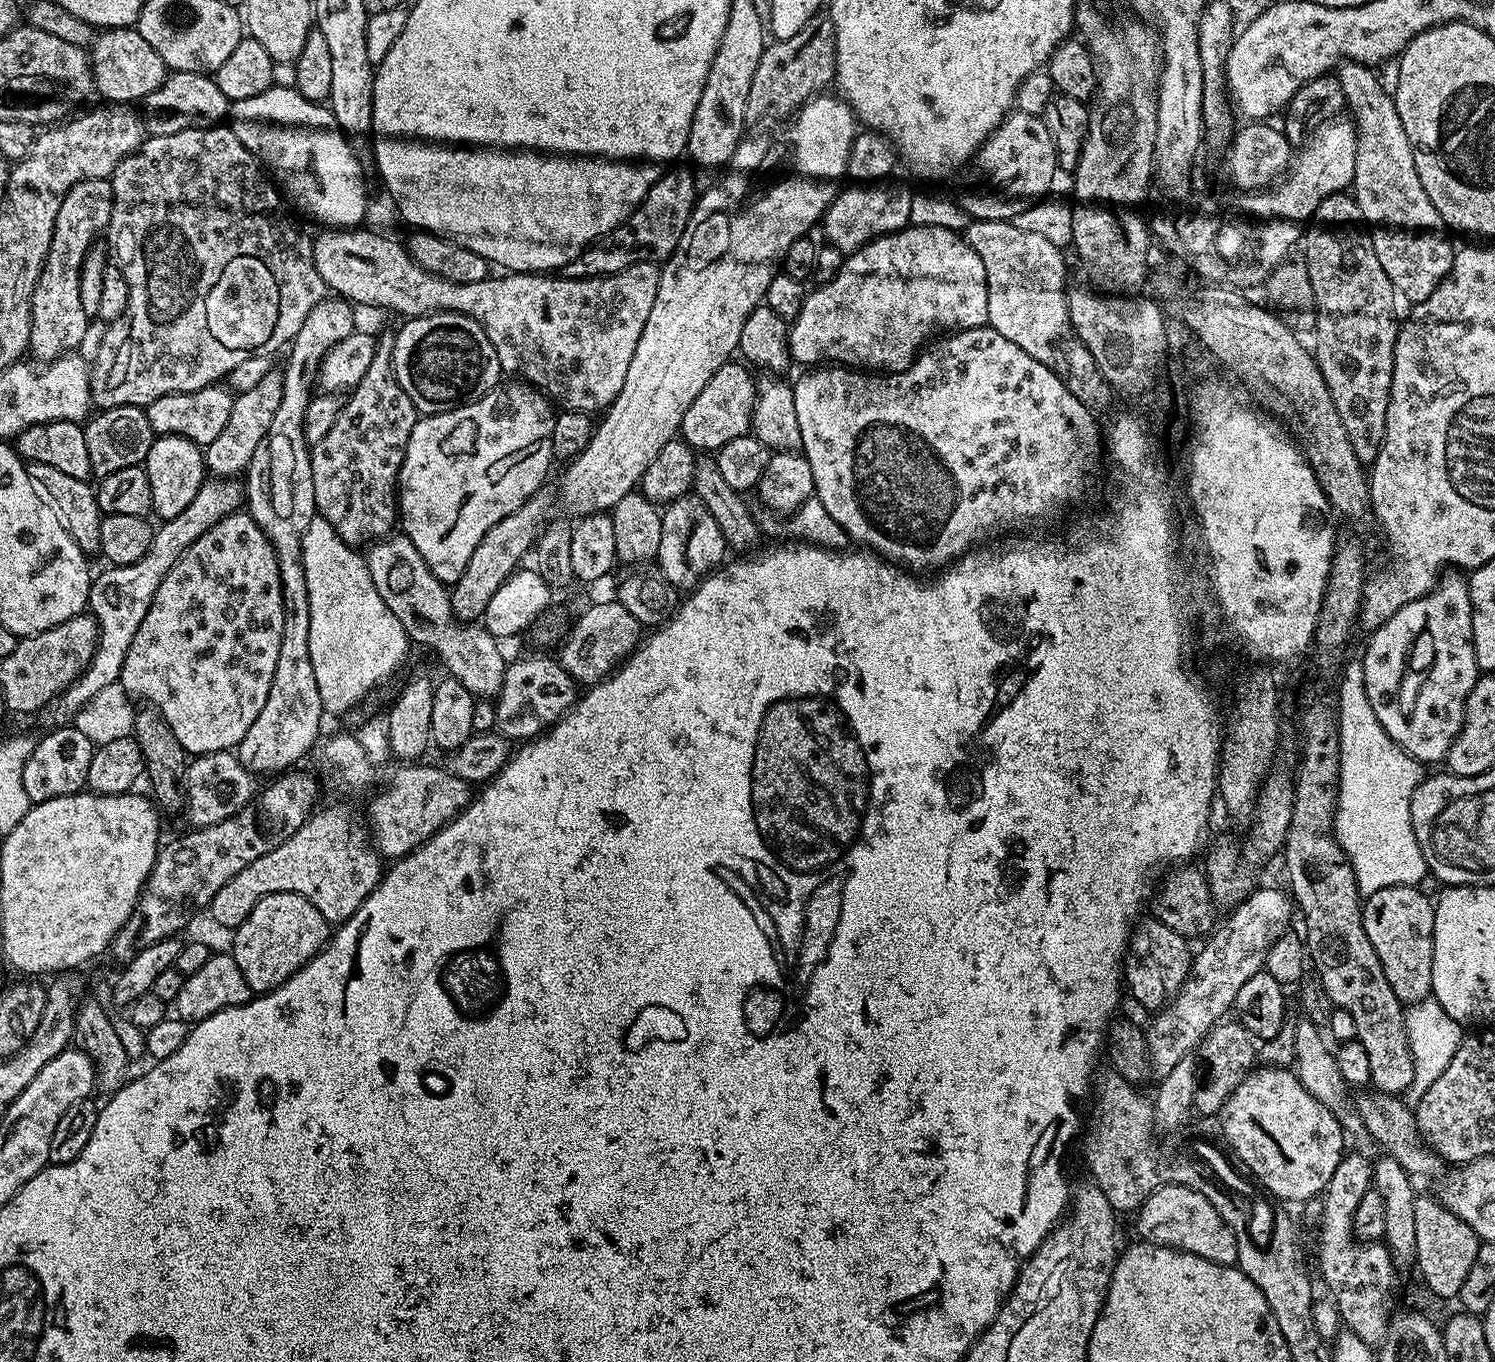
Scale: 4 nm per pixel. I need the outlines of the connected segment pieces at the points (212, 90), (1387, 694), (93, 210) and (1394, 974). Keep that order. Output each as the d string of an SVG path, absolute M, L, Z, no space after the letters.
M172 72L165 76L162 86L151 92L142 102L142 119L148 136L161 136L162 134L178 134L178 130L187 128L211 128L219 125L220 120L229 115L230 102L222 90L218 90L215 79L203 72Z
M1445 571L1436 581L1435 588L1431 588L1422 598L1406 602L1406 606L1398 609L1382 627L1375 629L1371 636L1372 641L1369 642L1368 649L1364 652L1362 675L1366 686L1366 698L1370 698L1370 706L1374 706L1374 714L1378 714L1378 722L1382 726L1382 730L1386 730L1386 734L1390 734L1390 738L1394 738L1394 742L1398 742L1398 746L1402 746L1402 750L1406 754L1410 754L1415 760L1419 760L1421 765L1429 766L1428 764L1436 764L1439 760L1441 763L1452 748L1452 743L1456 741L1456 735L1462 730L1468 695L1473 686L1476 685L1478 675L1476 651L1472 641L1472 603L1470 602L1467 579L1459 571Z
M83 180L78 182L62 198L62 206L58 206L58 218L54 218L54 238L50 238L50 250L46 254L46 262L42 266L42 274L34 286L32 295L32 325L28 339L28 352L36 355L40 362L56 360L59 356L75 353L76 348L88 336L90 317L86 310L82 310L82 290L80 289L80 275L82 262L86 254L97 243L96 235L107 229L108 221L112 219L112 181Z
M1383 886L1377 892L1367 893L1362 907L1362 926L1366 930L1366 938L1370 938L1370 946L1374 946L1374 954L1382 962L1382 970L1386 970L1386 982L1398 994L1401 1004L1411 1006L1420 1000L1432 996L1432 963L1434 962L1434 914L1436 909L1431 899L1420 893L1416 886Z

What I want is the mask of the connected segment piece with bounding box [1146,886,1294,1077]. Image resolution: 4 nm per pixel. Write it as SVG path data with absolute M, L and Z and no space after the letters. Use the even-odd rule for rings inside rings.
M1257 887L1229 911L1232 913L1229 914L1228 921L1224 925L1221 923L1203 941L1204 949L1195 953L1192 971L1188 973L1188 981L1184 983L1180 993L1171 1002L1151 1017L1152 1025L1147 1025L1148 1054L1152 1063L1152 1071L1157 1077L1170 1074L1170 1070L1174 1070L1178 1062L1185 1060L1203 1042L1204 1035L1207 1032L1211 1033L1217 1023L1227 1017L1224 1016L1227 1012L1233 1011L1238 998L1238 990L1242 990L1242 985L1249 978L1254 978L1254 974L1261 972L1268 948L1291 925L1288 923L1292 920L1292 908L1294 912L1294 901L1287 891L1279 892L1276 888Z

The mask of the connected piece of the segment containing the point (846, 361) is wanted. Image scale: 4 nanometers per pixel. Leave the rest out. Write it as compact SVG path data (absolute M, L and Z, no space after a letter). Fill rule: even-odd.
M907 226L899 232L880 236L849 255L830 282L813 289L805 295L802 310L798 310L788 330L789 357L795 363L797 360L808 364L804 366L835 362L872 374L905 372L913 357L933 338L982 328L988 322L986 270L982 258L978 258L959 231L942 226Z

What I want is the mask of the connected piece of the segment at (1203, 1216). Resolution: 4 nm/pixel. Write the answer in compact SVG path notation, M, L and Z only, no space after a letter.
M1163 1184L1148 1195L1135 1217L1139 1239L1149 1244L1167 1244L1169 1248L1180 1248L1183 1252L1198 1254L1210 1262L1236 1264L1238 1246L1230 1226L1222 1222L1218 1210L1198 1194L1181 1184Z

